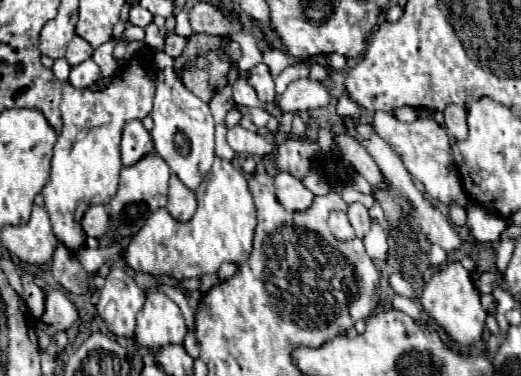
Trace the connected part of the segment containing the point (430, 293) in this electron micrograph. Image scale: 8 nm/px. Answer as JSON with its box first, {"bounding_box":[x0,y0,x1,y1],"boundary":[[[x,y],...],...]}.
{"bounding_box":[421,262,487,346],"boundary":[[[451,262],[447,264],[443,270],[439,270],[439,274],[433,274],[433,278],[429,280],[429,284],[423,290],[421,296],[423,308],[425,312],[445,328],[445,332],[459,344],[463,346],[471,346],[477,340],[481,340],[483,328],[485,328],[485,316],[487,312],[481,306],[479,300],[479,290],[475,288],[473,280],[471,280],[471,272],[465,270],[461,266],[461,262]]]}

